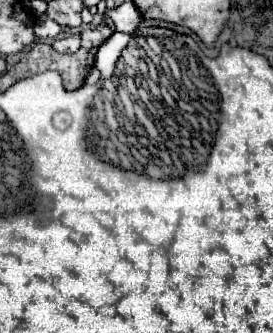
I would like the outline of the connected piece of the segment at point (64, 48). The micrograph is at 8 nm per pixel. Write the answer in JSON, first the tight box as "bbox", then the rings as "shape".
{"bbox":[54,36,80,54],"shape":[[[68,36],[68,38],[56,38],[54,40],[54,50],[60,54],[70,54],[80,48],[80,38],[78,36]]]}

